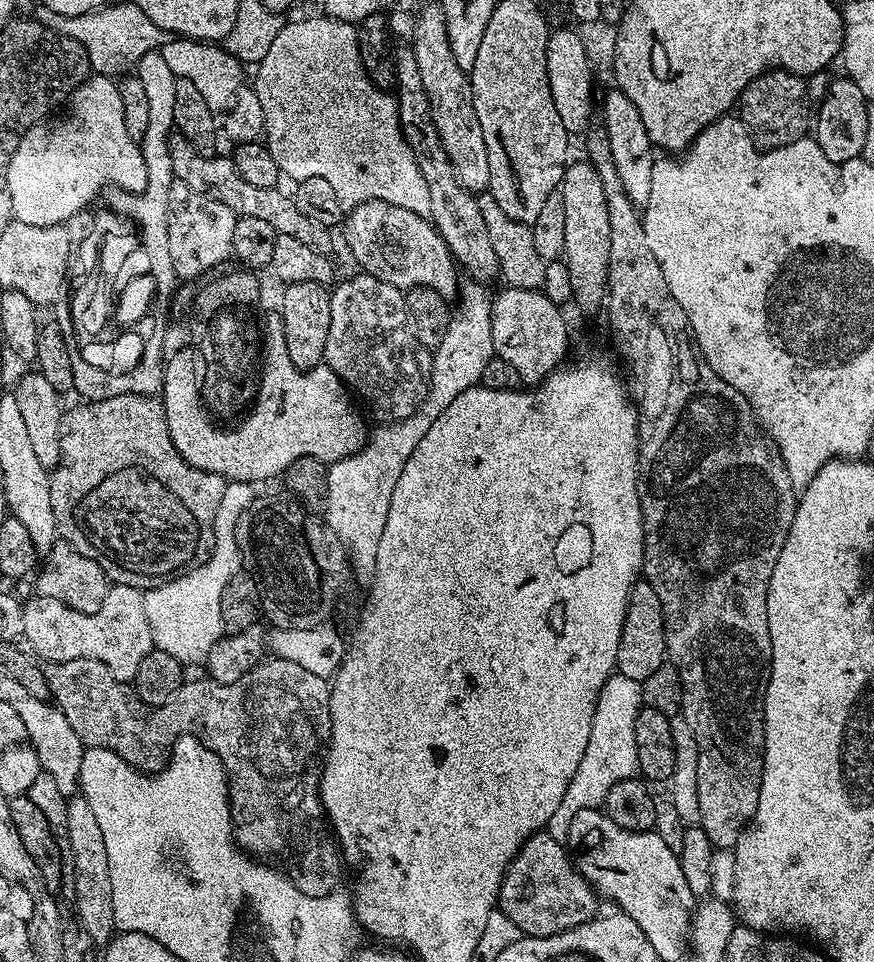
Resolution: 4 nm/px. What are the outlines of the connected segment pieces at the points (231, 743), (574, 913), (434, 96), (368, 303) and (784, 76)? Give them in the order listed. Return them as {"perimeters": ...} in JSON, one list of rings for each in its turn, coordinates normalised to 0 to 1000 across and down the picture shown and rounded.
{"perimeters":[[[[89,684],[74,690],[55,688],[49,691],[49,696],[55,710],[56,725],[62,729],[64,735],[71,738],[71,742],[76,742],[76,751],[80,751],[85,763],[89,763],[89,767],[96,772],[97,778],[120,778],[130,784],[135,784],[135,788],[143,790],[150,798],[174,805],[188,797],[193,789],[197,777],[201,774],[203,767],[206,765],[224,765],[240,781],[249,784],[249,788],[261,806],[261,832],[265,836],[265,872],[269,873],[270,880],[277,886],[283,886],[289,892],[317,890],[322,894],[319,897],[332,907],[336,921],[341,921],[341,925],[346,925],[346,929],[376,931],[378,928],[390,922],[391,887],[389,878],[384,875],[380,859],[375,856],[375,849],[371,847],[371,836],[366,832],[366,804],[371,800],[373,774],[375,766],[380,763],[380,747],[378,746],[380,717],[372,704],[355,701],[355,696],[346,696],[346,692],[340,692],[336,688],[303,684],[296,690],[292,690],[285,699],[277,701],[277,705],[272,705],[272,709],[252,711],[241,705],[232,705],[233,707],[216,706],[206,712],[206,716],[199,721],[199,726],[195,726],[195,730],[173,733],[158,726],[154,714],[150,710],[130,705],[130,701],[126,701],[126,696],[121,696],[121,692],[117,692],[117,688],[111,686]]],[[[626,863],[611,866],[610,869],[595,878],[593,888],[584,896],[584,900],[577,906],[577,916],[572,922],[570,944],[577,948],[588,962],[596,965],[600,973],[633,973],[643,971],[657,963],[666,963],[672,956],[683,951],[683,928],[676,919],[668,914],[668,910],[659,903],[654,891],[646,878],[641,877],[635,868]]],[[[486,3],[481,10],[476,41],[470,43],[474,60],[478,60],[478,73],[483,77],[483,89],[492,106],[494,126],[515,160],[519,181],[534,200],[549,202],[561,189],[561,168],[556,164],[556,148],[551,143],[551,131],[547,131],[547,119],[542,119],[540,84],[537,76],[525,71],[524,60],[515,50],[510,35],[510,19],[502,3]]],[[[406,284],[407,287],[388,293],[376,305],[378,340],[371,361],[372,379],[376,386],[405,403],[419,414],[429,428],[445,438],[459,437],[477,427],[482,418],[490,412],[492,389],[494,388],[494,366],[478,352],[477,344],[469,335],[465,322],[462,304],[437,290],[428,289],[421,284]]],[[[884,73],[874,75],[867,81],[863,81],[854,89],[854,94],[849,94],[844,105],[844,120],[847,126],[856,132],[860,144],[865,147],[871,155],[878,156],[907,150],[926,140],[927,116],[924,121],[924,111],[927,111],[927,105],[924,103],[924,89],[921,80],[911,79],[907,75]]]]}

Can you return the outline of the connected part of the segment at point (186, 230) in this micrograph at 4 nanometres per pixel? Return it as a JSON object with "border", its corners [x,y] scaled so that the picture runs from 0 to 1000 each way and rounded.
{"border":[[[198,186],[197,192],[195,193],[195,206],[192,207],[195,272],[199,277],[203,288],[205,288],[207,292],[224,290],[224,292],[228,292],[230,289],[237,288],[244,281],[256,277],[251,277],[251,274],[256,274],[260,270],[263,270],[265,257],[268,256],[268,235],[270,234],[270,226],[270,220],[263,218],[263,214],[254,214],[254,210],[249,210],[236,202],[227,202],[227,198],[217,198],[217,193],[213,193],[213,189]]]}

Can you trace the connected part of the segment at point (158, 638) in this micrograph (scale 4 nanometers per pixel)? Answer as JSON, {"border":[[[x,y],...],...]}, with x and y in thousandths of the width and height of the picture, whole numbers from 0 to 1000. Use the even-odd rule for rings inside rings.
{"border":[[[223,593],[168,612],[165,615],[167,647],[172,647],[175,670],[190,676],[190,680],[199,680],[208,691],[232,691],[243,673],[257,660],[254,630],[247,632],[247,624],[254,626],[253,611],[224,611]]]}

